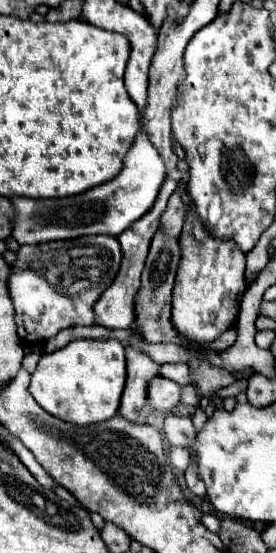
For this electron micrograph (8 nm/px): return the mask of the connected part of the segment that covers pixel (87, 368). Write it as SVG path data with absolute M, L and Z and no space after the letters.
M77 339L61 351L43 355L31 375L29 391L35 401L51 415L73 425L91 425L119 413L125 387L125 347L117 339Z

